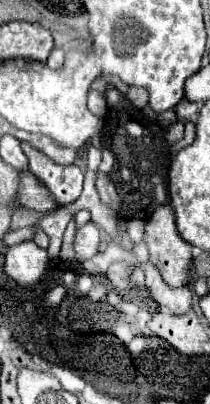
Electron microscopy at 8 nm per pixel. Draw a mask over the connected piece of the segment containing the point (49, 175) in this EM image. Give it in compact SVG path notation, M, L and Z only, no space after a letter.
M22 141L20 145L22 145L24 153L28 155L30 171L36 173L36 177L40 177L44 181L44 185L50 189L50 193L56 197L58 203L68 205L80 197L84 175L78 169L78 165L70 165L70 167L56 165L54 161L50 161L50 157L46 157L42 151L34 149L30 143Z

